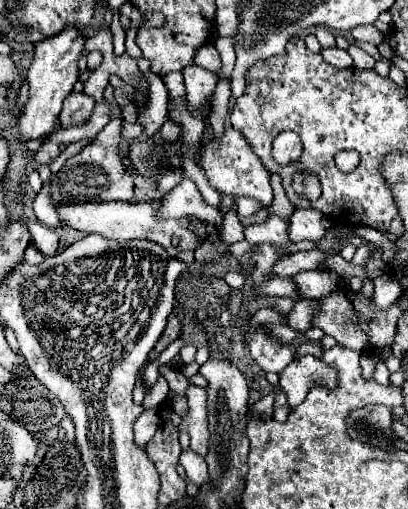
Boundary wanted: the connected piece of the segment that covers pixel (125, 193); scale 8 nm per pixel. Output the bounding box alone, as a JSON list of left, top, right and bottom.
[51,84,133,204]

